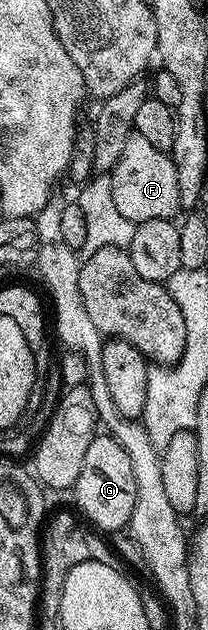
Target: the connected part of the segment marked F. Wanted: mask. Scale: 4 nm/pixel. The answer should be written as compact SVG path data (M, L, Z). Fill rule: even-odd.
M137 131L132 132L121 158L109 173L113 188L113 203L121 213L121 218L138 225L150 219L165 219L180 215L179 195L177 194L177 172L168 153L157 150L149 138L141 138Z

